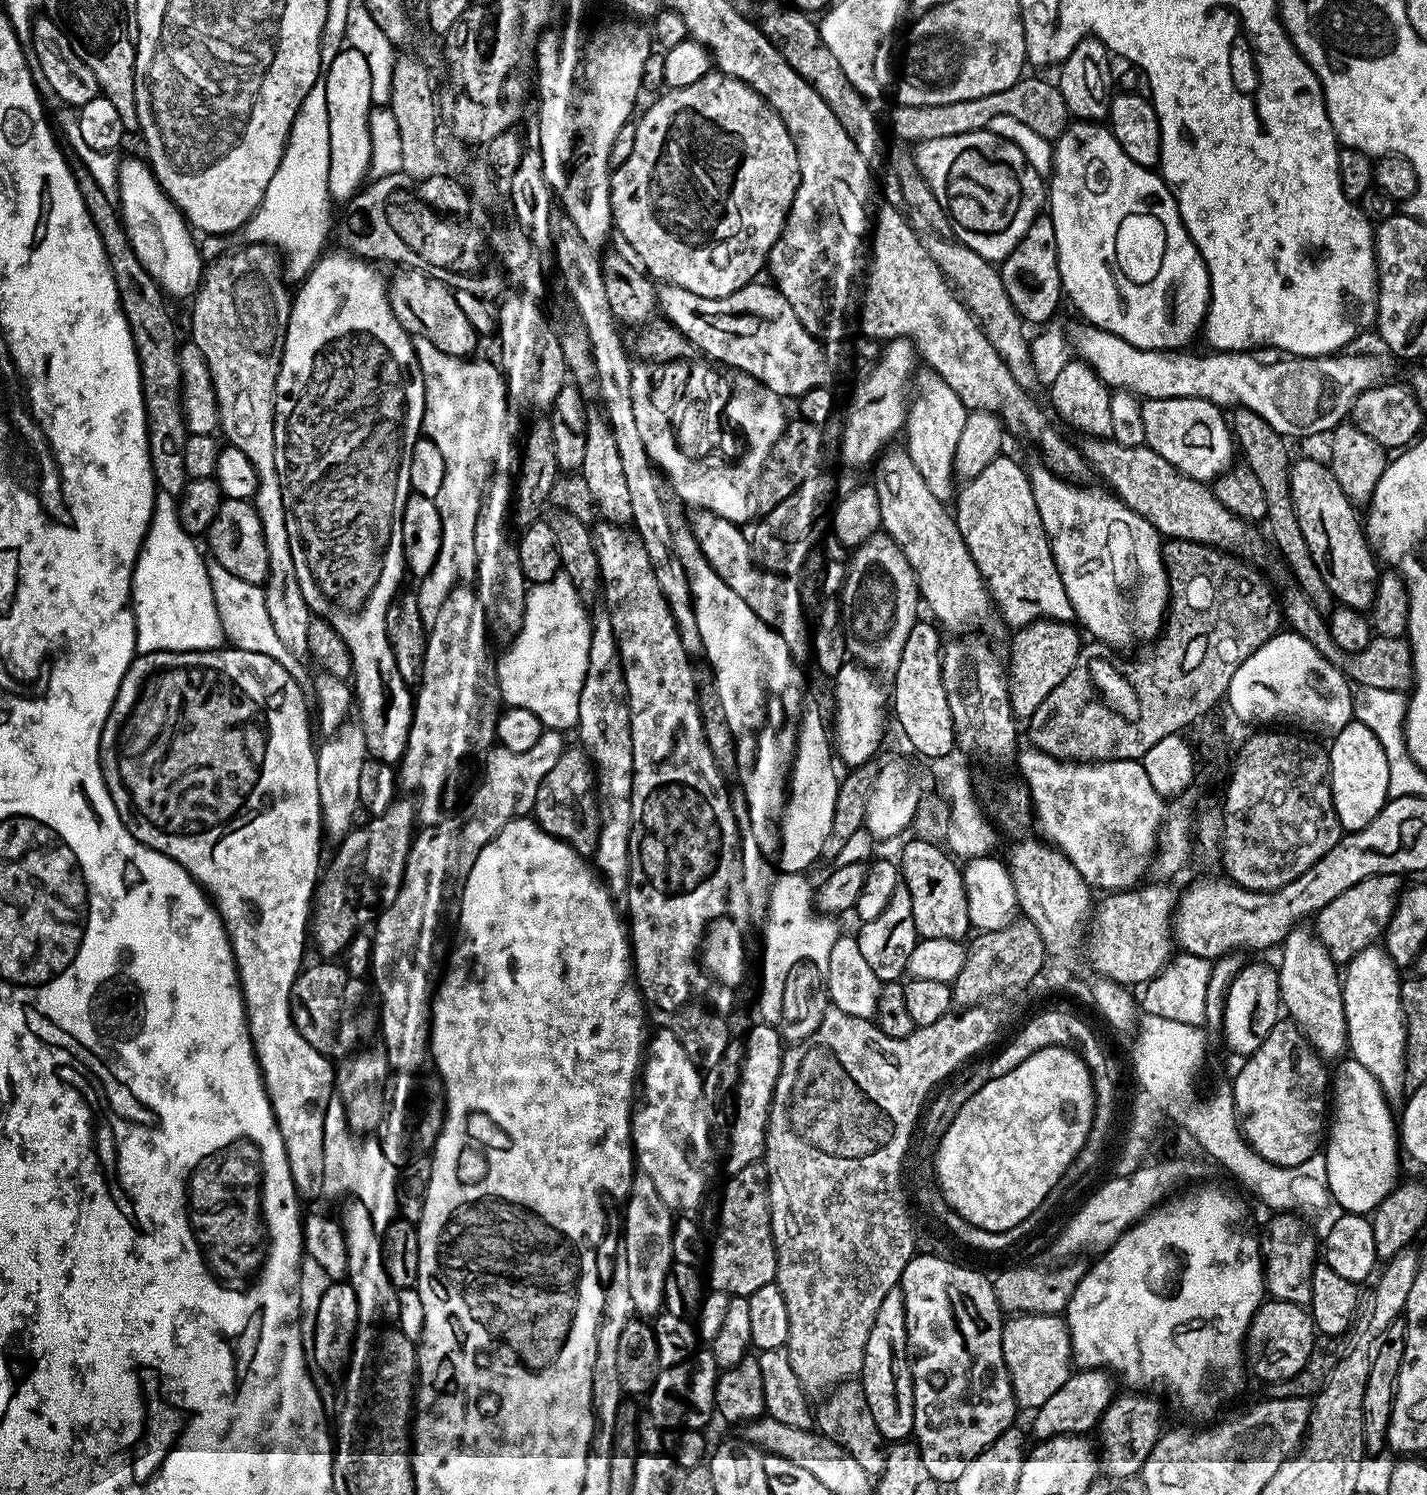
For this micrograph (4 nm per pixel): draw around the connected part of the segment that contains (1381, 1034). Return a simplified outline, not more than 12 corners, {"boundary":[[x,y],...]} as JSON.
{"boundary":[[1383,947],[1342,972],[1347,1051],[1405,1095],[1401,973]]}

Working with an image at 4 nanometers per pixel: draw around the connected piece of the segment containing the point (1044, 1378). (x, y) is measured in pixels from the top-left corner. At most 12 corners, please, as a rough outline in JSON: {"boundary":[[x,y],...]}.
{"boundary":[[1013,1315],[1002,1354],[1021,1409],[1074,1371],[1060,1316]]}

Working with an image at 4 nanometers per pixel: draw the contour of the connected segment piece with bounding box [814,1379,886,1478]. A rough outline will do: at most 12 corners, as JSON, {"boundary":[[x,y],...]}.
{"boundary":[[859,1379],[839,1384],[814,1412],[820,1435],[869,1478],[886,1441]]}

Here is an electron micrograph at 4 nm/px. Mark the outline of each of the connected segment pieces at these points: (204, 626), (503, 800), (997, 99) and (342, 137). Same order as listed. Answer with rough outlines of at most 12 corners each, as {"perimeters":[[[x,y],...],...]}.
{"perimeters":[[[157,491],[132,572],[140,654],[225,643],[205,553]],[[493,747],[457,816],[417,831],[370,980],[389,1069],[430,1060],[448,927],[474,858],[566,747]],[[1021,77],[946,106],[893,105],[895,136],[917,144],[1008,116],[1054,142],[1070,117],[1059,85]],[[345,46],[327,61],[333,201],[369,175],[370,69]]]}

